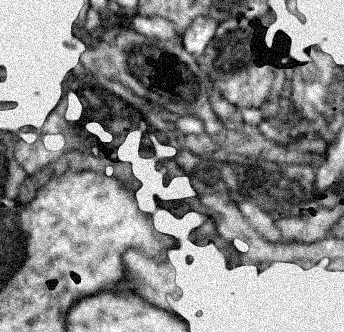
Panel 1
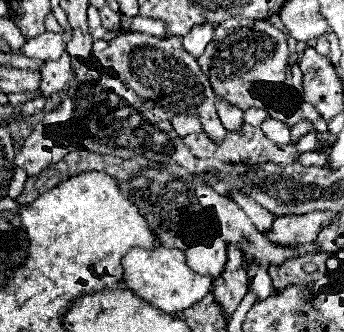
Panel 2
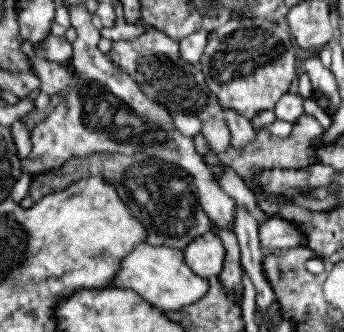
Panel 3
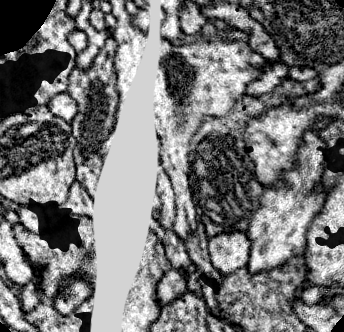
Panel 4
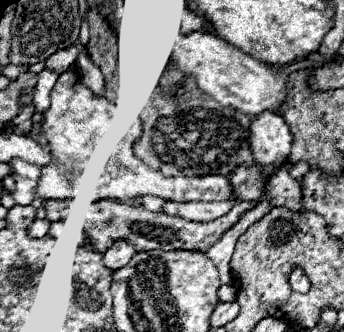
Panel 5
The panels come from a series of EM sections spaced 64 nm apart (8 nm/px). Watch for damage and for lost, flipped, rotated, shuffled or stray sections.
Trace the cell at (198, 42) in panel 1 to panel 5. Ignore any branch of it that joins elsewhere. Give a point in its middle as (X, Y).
(114, 258)

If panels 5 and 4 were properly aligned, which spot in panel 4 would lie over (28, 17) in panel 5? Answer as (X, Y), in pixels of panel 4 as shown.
(311, 6)

